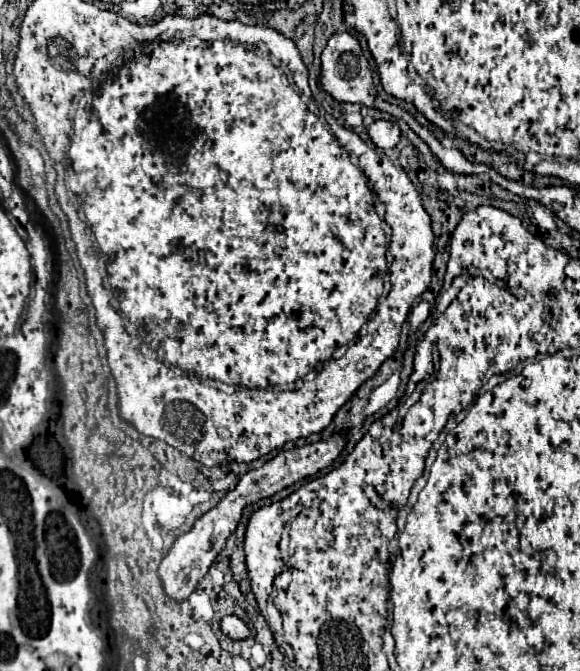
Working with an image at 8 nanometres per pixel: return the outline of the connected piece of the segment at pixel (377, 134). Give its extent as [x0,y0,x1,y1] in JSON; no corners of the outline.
[368,120,400,150]

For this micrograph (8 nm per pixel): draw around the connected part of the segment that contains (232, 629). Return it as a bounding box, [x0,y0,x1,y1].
[220,616,250,640]

